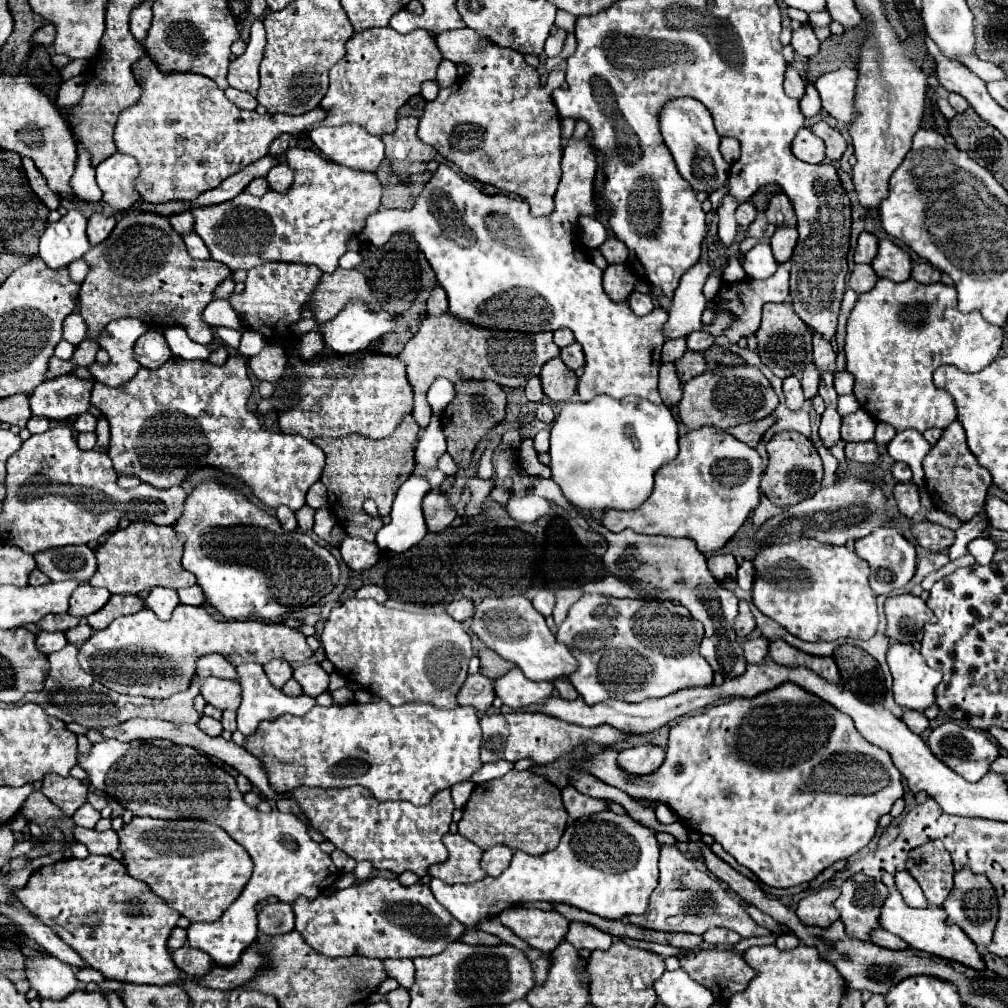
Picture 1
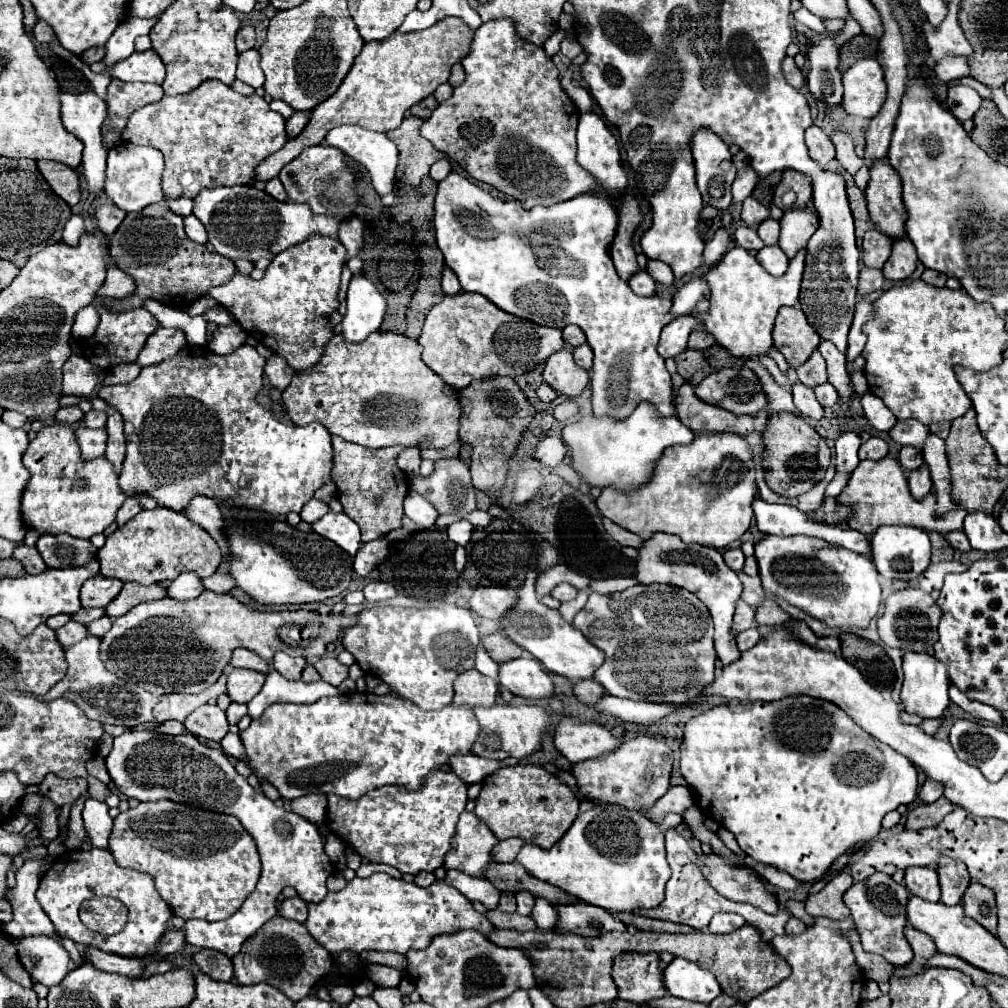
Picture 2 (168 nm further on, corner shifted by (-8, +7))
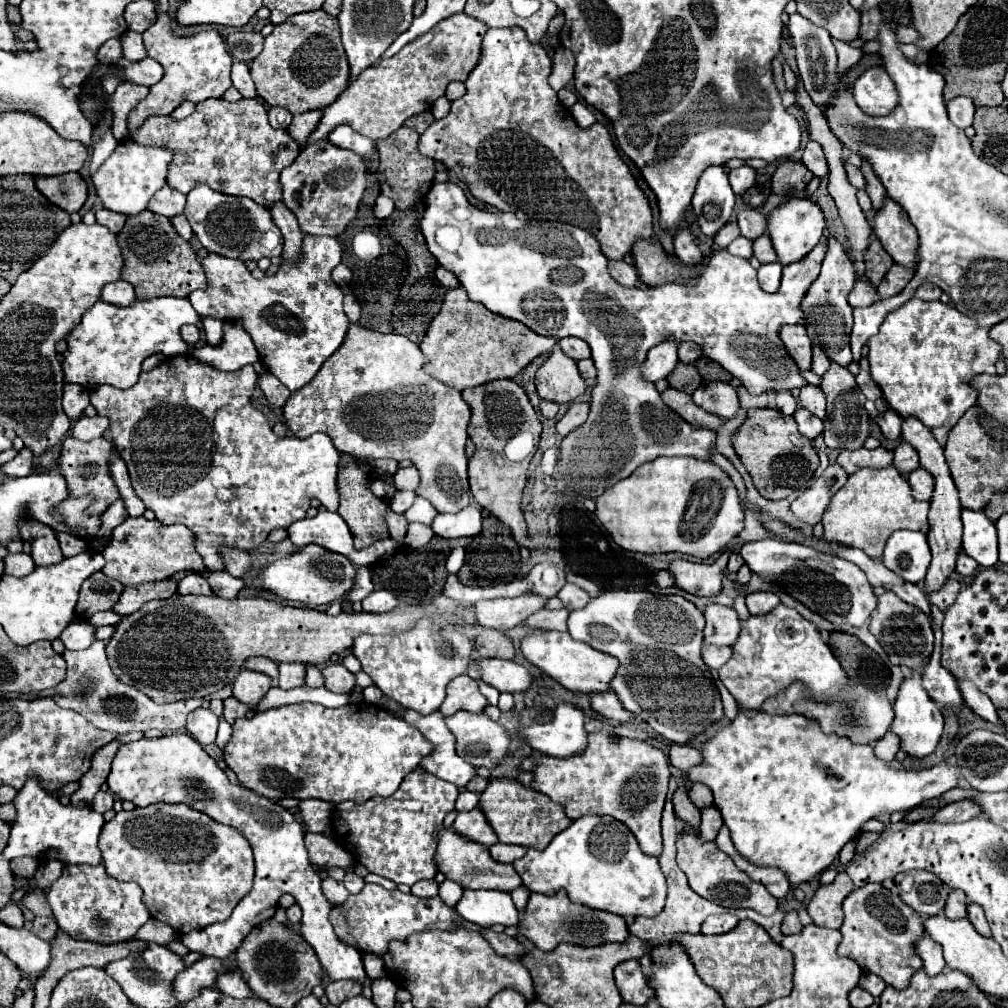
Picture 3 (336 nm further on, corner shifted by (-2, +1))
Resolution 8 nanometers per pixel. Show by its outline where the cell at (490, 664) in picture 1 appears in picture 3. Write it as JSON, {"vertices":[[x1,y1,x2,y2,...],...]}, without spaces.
{"vertices":[[483,629,475,639,475,649,479,657,499,657,499,659,513,659,515,647,513,641,495,629]]}

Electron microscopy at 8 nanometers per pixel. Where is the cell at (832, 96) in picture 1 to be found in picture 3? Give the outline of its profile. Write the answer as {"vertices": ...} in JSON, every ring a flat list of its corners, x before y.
{"vertices":[[883,67,865,71,865,75,855,81,853,95,867,115,889,115,899,103,897,87]]}

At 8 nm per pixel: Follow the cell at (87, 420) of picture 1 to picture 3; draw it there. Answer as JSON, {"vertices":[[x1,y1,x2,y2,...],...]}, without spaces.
{"vertices":[[81,415,73,429,71,429,71,435,79,441,91,441,91,439,97,439,97,437,103,437,105,431,109,429,109,419,107,417,87,417,87,415]]}

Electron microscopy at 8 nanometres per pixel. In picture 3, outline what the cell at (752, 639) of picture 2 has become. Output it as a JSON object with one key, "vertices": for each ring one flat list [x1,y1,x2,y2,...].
{"vertices":[[705,645,701,649,701,659,707,667,711,669,719,669,721,665,725,665,729,661,729,657,733,655,731,647,717,647,717,645]]}

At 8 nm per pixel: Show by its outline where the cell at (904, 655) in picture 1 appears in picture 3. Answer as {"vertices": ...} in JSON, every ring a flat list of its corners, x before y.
{"vertices":[[913,673,913,677,903,681,893,707,895,707,895,721,891,723,891,731,901,739,901,751,917,759,931,755,943,733,943,715,937,703,931,701,927,691,923,689,919,673]]}

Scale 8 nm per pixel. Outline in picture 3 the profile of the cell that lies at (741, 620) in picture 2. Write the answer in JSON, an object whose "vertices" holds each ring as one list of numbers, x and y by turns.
{"vertices":[[713,603,713,605,707,605,703,615,707,619,705,643,713,643,713,645,733,645,735,643,741,631,741,621,733,607]]}

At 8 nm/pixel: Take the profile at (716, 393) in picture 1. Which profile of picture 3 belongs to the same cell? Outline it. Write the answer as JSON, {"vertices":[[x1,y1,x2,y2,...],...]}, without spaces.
{"vertices":[[711,381,711,383,701,385,693,393,693,401,705,411,721,419,731,419,739,409,735,387,731,387,729,383,721,383,721,381]]}

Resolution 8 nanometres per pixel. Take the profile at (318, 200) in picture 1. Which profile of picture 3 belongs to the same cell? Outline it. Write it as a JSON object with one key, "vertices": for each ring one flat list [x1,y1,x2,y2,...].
{"vertices":[[199,185,187,193,187,205,183,213,193,227,193,233,209,253,241,261,259,261,263,257,273,259,281,255,283,237,277,231,271,213,269,209,259,207,253,199,231,197,225,193,217,193,207,185]]}

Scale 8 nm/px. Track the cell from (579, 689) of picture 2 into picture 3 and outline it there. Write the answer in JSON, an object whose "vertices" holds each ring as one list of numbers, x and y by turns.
{"vertices":[[613,691,591,695,591,707,593,707,601,717,613,719,613,721,617,721,617,723,627,723,627,721,633,721,633,719,635,719,635,715,623,707,623,703,619,701,619,697,617,697]]}

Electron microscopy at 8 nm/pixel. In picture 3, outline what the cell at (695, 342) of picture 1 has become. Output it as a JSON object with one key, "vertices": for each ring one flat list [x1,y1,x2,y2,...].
{"vertices":[[679,343,679,361,681,363,695,363,701,357,701,349,695,343]]}

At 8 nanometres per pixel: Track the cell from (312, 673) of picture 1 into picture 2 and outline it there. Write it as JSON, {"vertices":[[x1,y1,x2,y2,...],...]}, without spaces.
{"vertices":[[319,657,313,667,319,671,321,679,327,681,329,685,339,685,341,681,347,679,347,667,341,665,335,657]]}

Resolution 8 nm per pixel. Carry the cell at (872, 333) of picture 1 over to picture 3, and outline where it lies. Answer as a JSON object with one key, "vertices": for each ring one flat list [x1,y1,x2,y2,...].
{"vertices":[[913,297,899,311,893,311,883,321,879,333,869,339,869,365,871,377,883,391,883,399,889,409,901,417,915,415,925,427,953,427,959,417,977,403,977,391,971,387,971,379,983,373,995,375,995,363,1001,355,1001,347,989,339,989,329,977,325,975,319,959,313,953,305,941,301,921,301]]}

